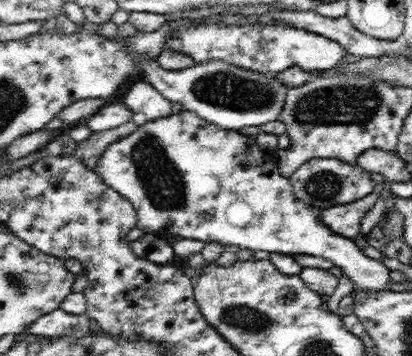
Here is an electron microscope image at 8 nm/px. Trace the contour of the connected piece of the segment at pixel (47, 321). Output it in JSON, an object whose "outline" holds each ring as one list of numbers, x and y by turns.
{"outline":[[60,307,35,319,25,329,24,334,51,337,51,335,85,335,90,330,89,317,86,314,73,315]]}

